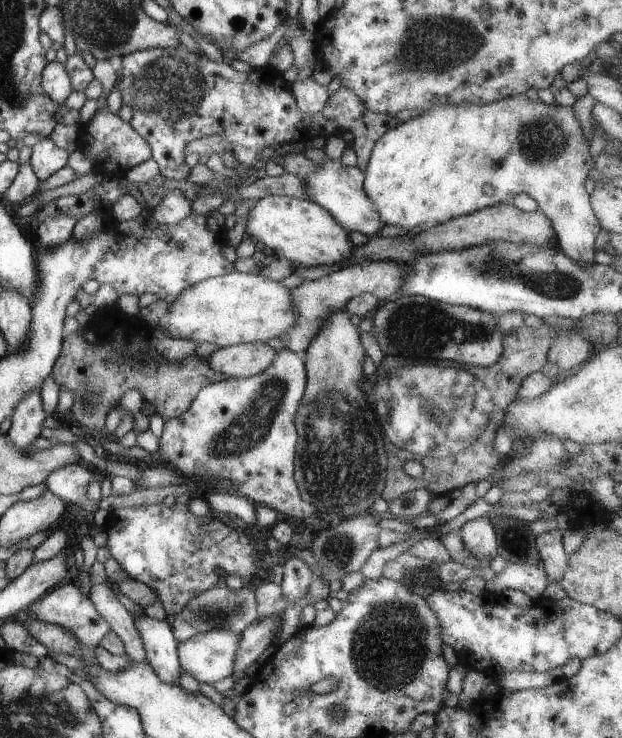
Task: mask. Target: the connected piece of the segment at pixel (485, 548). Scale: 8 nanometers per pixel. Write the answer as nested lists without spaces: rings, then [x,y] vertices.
[[[485,516],[466,522],[460,529],[460,537],[468,556],[484,562],[484,567],[490,567],[499,558],[496,532]]]

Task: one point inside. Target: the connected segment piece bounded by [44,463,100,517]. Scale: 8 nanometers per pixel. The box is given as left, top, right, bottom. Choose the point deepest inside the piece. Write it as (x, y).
(70, 483)

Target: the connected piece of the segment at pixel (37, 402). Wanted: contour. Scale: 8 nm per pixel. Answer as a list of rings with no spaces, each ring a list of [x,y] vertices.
[[[32,390],[24,394],[24,398],[14,406],[11,418],[11,427],[7,438],[19,449],[24,450],[30,443],[40,438],[45,415],[42,408],[40,390]]]

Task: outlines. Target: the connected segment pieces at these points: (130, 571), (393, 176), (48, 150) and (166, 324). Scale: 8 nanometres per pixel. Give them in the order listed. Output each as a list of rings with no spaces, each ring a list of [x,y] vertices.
[[[175,503],[172,506],[160,504],[142,504],[135,507],[120,508],[108,513],[104,527],[108,536],[106,544],[112,558],[118,562],[123,572],[130,578],[143,582],[158,594],[169,619],[180,614],[190,600],[198,594],[221,584],[225,577],[237,574],[245,586],[252,582],[254,574],[261,571],[261,560],[256,556],[250,535],[244,529],[233,527],[220,516],[198,517],[188,510],[188,503]]]
[[[523,94],[510,96],[510,98],[502,98],[498,102],[490,102],[490,104],[474,104],[474,102],[464,102],[464,104],[446,104],[440,106],[432,106],[421,114],[410,118],[407,122],[396,125],[394,128],[386,131],[374,145],[368,166],[364,170],[364,192],[368,194],[370,202],[378,214],[380,220],[386,226],[402,226],[412,230],[414,226],[422,226],[424,229],[429,229],[438,226],[453,218],[458,218],[460,215],[469,215],[470,213],[482,210],[486,207],[493,207],[500,203],[512,203],[512,199],[518,194],[528,194],[536,200],[538,209],[542,211],[544,216],[550,218],[552,228],[556,232],[558,239],[557,246],[562,249],[562,252],[574,262],[578,262],[580,266],[592,266],[594,263],[594,254],[597,249],[594,247],[596,237],[601,231],[598,218],[592,210],[590,202],[590,195],[586,190],[586,179],[590,170],[593,168],[593,158],[590,155],[590,142],[588,136],[584,134],[584,126],[581,124],[580,119],[577,118],[575,111],[576,105],[573,106],[560,106],[560,104],[547,104],[542,100],[531,100]]]
[[[44,137],[33,146],[33,153],[29,160],[34,174],[40,182],[52,176],[57,170],[67,165],[70,152],[58,148],[48,137]]]
[[[234,271],[226,276],[207,278],[182,290],[174,298],[174,302],[169,304],[168,312],[158,327],[162,325],[164,330],[168,330],[168,336],[172,338],[192,340],[198,345],[210,342],[216,346],[229,347],[244,343],[266,343],[274,338],[280,339],[288,328],[294,326],[294,322],[296,322],[296,316],[292,310],[292,294],[288,287],[272,278],[264,278],[262,274]]]

